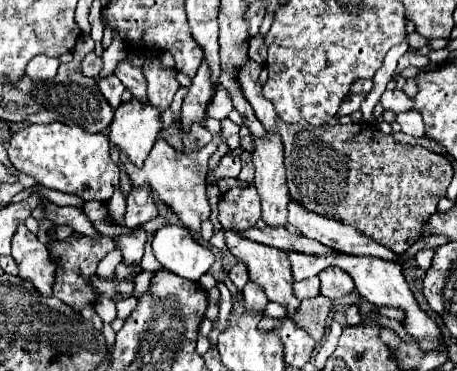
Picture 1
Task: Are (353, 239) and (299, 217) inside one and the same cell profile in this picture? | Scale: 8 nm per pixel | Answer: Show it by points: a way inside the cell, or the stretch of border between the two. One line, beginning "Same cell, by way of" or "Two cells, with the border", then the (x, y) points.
Same cell, by way of (326, 230)

